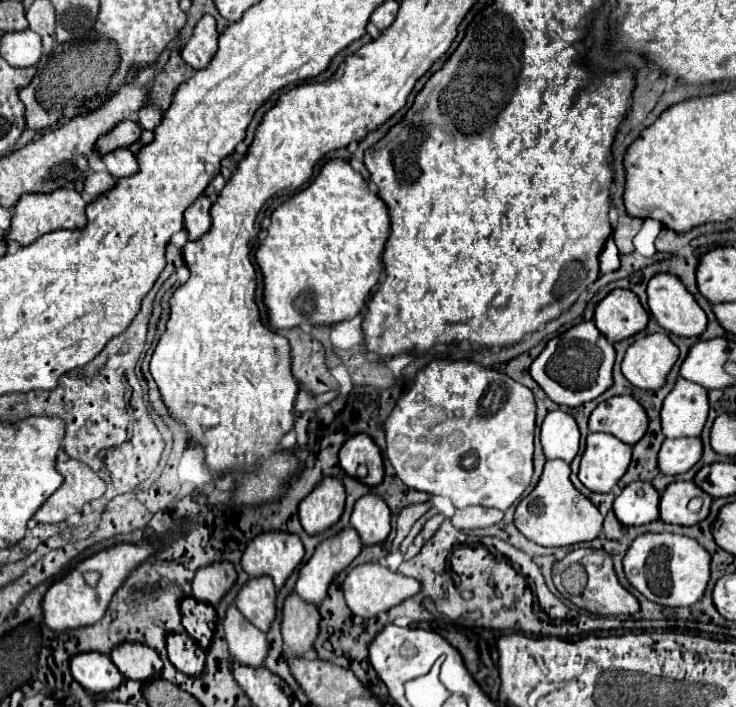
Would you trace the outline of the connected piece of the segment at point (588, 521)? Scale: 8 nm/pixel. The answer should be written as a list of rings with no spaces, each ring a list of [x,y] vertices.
[[[553,459],[553,461],[545,463],[543,475],[541,475],[541,481],[537,483],[537,487],[525,499],[521,499],[521,503],[517,505],[515,527],[529,541],[533,541],[537,545],[563,547],[563,545],[593,541],[603,527],[603,515],[571,483],[569,463],[565,463],[561,459]]]

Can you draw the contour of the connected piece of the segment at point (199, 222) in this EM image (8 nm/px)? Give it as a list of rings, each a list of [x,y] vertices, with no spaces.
[[[201,195],[187,211],[185,211],[185,229],[189,231],[189,239],[195,241],[205,235],[211,227],[211,201],[207,195]]]

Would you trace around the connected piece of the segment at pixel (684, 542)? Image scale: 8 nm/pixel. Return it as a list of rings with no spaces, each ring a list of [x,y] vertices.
[[[643,533],[623,557],[625,577],[649,601],[665,607],[693,607],[707,589],[711,577],[711,555],[691,537],[677,533]]]

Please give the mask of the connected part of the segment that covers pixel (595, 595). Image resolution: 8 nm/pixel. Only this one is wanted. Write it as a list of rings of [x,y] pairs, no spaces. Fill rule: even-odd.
[[[573,549],[565,559],[557,561],[553,565],[553,579],[555,579],[555,585],[561,593],[565,593],[577,607],[589,611],[589,613],[595,613],[595,615],[633,615],[639,611],[639,601],[635,599],[635,595],[631,595],[617,579],[615,575],[615,569],[613,569],[613,561],[611,561],[611,555],[601,551],[601,549]],[[573,563],[579,563],[585,567],[587,571],[587,587],[585,591],[579,595],[579,597],[573,597],[567,593],[567,589],[563,589],[563,583],[559,585],[559,567],[571,567]]]

